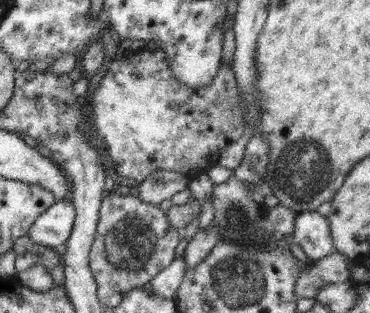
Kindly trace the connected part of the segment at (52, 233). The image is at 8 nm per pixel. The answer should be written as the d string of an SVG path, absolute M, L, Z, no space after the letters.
M70 200L56 201L49 206L30 227L28 236L36 242L54 249L66 244L75 221L74 205Z

